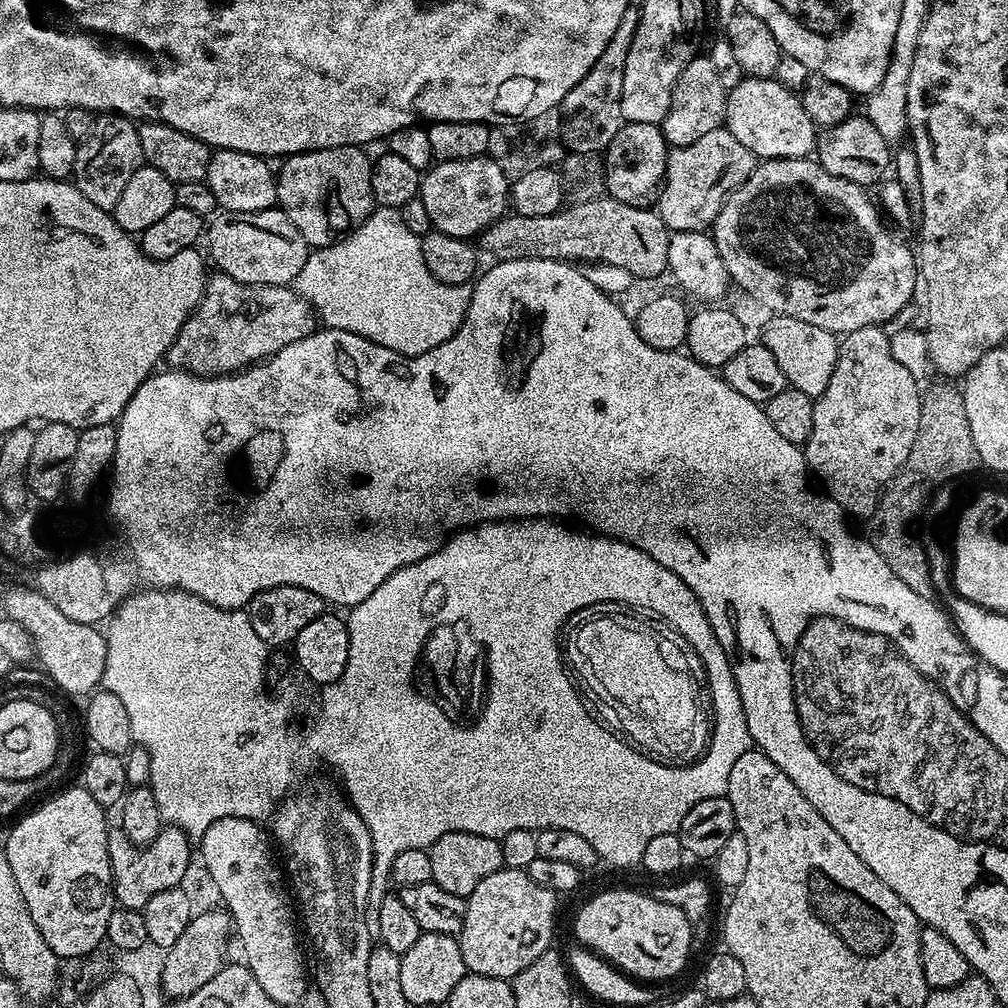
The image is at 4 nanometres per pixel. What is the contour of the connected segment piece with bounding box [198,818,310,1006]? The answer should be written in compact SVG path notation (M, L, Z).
M222 818L211 824L204 836L199 837L198 852L199 855L200 852L204 855L204 868L208 871L208 876L212 879L217 894L224 899L223 907L232 917L235 935L238 940L240 936L240 944L244 947L245 957L243 956L243 959L254 974L254 978L258 978L258 986L262 986L262 990L266 990L266 994L270 994L274 1002L288 1006L288 1004L298 1003L303 998L308 984L310 988L310 972L308 976L307 970L304 969L304 952L300 949L299 938L296 937L298 916L297 913L296 916L292 913L293 901L286 887L285 873L274 855L273 845L267 844L267 840L270 840L269 833L265 829L264 833L260 827L261 825L255 820Z

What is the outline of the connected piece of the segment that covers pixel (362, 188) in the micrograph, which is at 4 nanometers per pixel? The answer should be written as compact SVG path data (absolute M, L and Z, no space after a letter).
M355 144L300 152L286 159L282 174L276 176L276 204L298 226L302 238L313 249L337 244L371 214L374 207L370 174L372 160Z

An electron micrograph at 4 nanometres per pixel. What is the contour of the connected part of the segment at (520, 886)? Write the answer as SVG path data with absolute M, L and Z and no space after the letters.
M503 867L490 874L490 878L482 878L482 882L474 886L474 894L466 897L466 922L458 937L465 969L473 976L493 976L506 981L511 981L512 977L526 970L534 958L553 947L556 900L557 893L546 890L546 886L538 886L538 882L534 882L534 878L530 878L523 868Z

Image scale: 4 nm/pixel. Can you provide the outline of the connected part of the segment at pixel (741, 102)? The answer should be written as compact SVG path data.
M750 76L728 88L724 124L728 132L761 161L798 160L811 157L816 151L818 125L802 110L799 95L774 78L763 80Z

